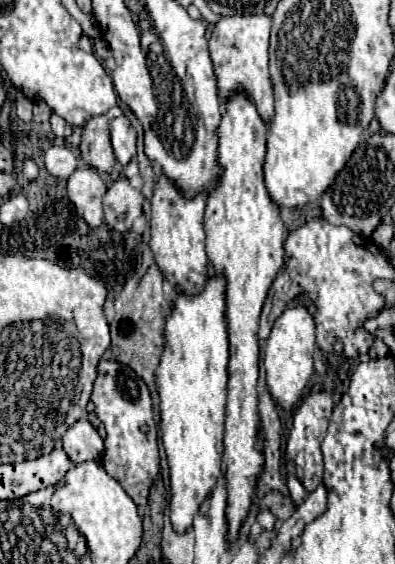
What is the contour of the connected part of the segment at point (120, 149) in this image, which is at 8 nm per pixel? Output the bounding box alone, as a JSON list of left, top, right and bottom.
[111,116,137,166]

